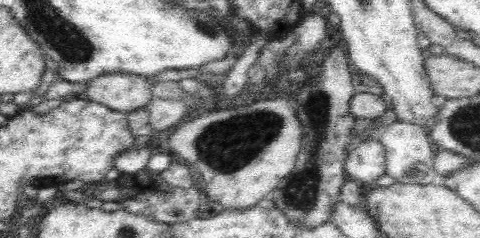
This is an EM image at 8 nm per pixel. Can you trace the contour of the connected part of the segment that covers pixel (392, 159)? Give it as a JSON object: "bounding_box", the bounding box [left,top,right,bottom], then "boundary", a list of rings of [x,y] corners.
{"bounding_box":[378,120,437,185],"boundary":[[[398,120],[384,128],[378,134],[378,138],[385,153],[385,173],[389,177],[393,177],[395,182],[417,183],[419,185],[437,182],[435,170],[433,170],[435,145],[432,143],[425,127]]]}

